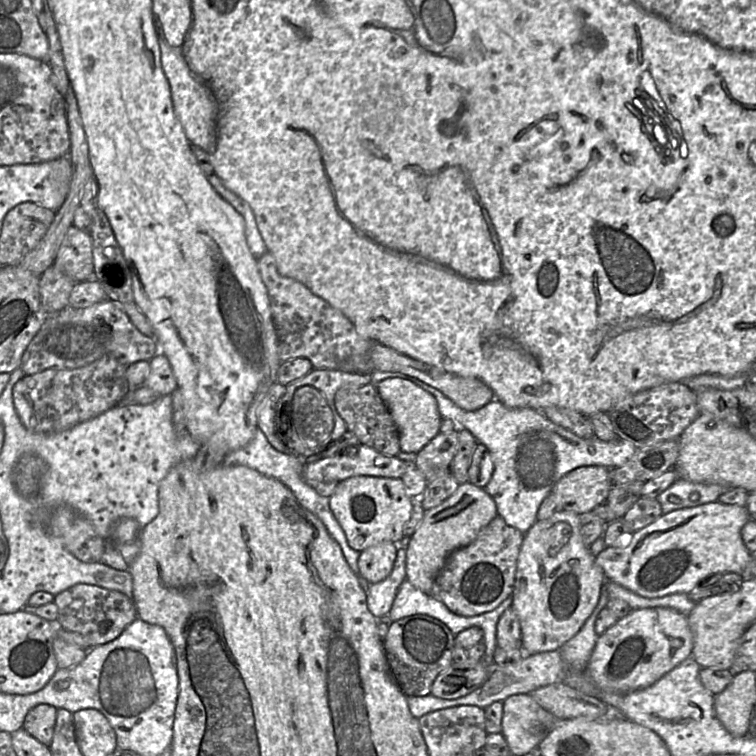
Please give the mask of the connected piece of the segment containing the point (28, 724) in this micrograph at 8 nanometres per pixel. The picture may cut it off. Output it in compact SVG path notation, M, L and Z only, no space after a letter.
M39 704L28 711L22 728L49 747L56 721L56 711L57 708L52 705Z

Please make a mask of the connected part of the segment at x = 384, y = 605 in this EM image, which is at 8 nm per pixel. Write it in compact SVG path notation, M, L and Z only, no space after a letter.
M399 547L390 575L379 583L370 584L367 606L376 618L387 616L393 606L398 589L406 579L406 556L407 549Z

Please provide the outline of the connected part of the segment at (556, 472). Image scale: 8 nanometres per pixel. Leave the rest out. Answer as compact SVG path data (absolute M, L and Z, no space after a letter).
M411 376L406 380L434 396L441 419L452 420L455 430L468 430L478 443L486 446L494 471L484 490L493 498L498 515L507 525L524 535L537 521L537 511L543 500L551 494L555 484L565 474L581 466L604 466L609 469L621 467L637 450L632 443L621 438L608 442L596 436L580 438L553 423L536 409L508 408L497 399L476 411L465 411L441 391L416 377Z

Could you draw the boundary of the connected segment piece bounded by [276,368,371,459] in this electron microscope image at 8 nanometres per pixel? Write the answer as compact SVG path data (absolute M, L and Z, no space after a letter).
M314 368L305 376L286 385L286 392L276 406L276 422L279 424L280 438L293 453L302 459L325 451L331 443L347 431L346 423L335 407L336 392L344 385L363 386L370 383L370 374Z

